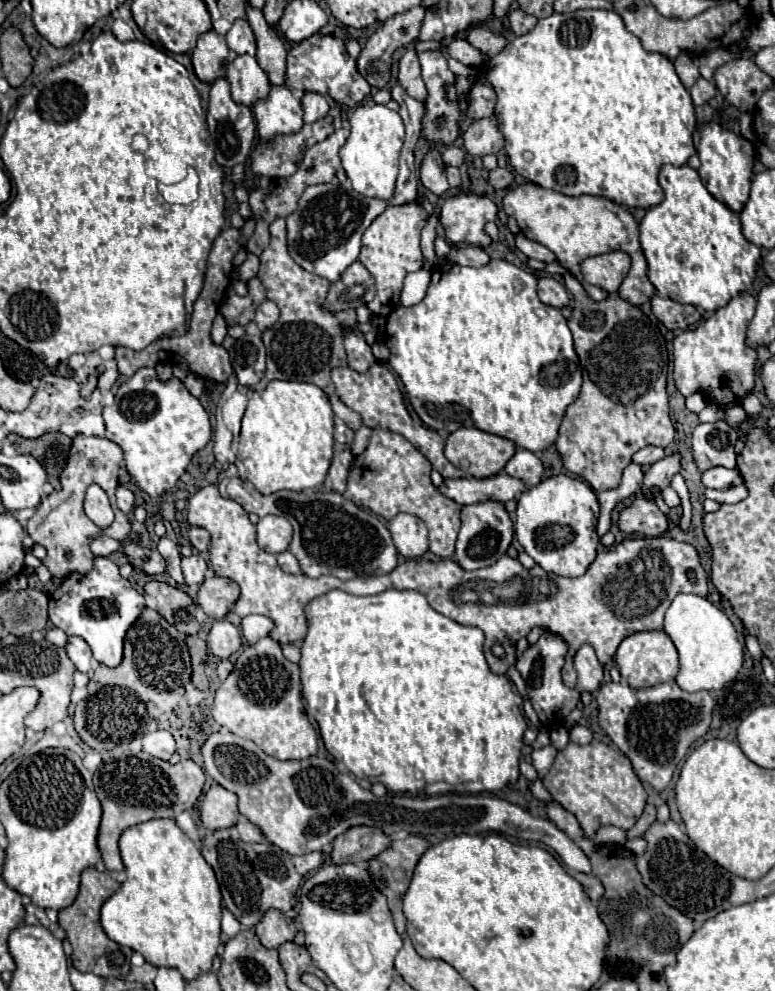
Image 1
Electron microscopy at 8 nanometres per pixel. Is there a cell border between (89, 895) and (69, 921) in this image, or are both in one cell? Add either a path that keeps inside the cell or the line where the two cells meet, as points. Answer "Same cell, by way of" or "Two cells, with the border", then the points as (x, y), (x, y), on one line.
Same cell, by way of (81, 911)

